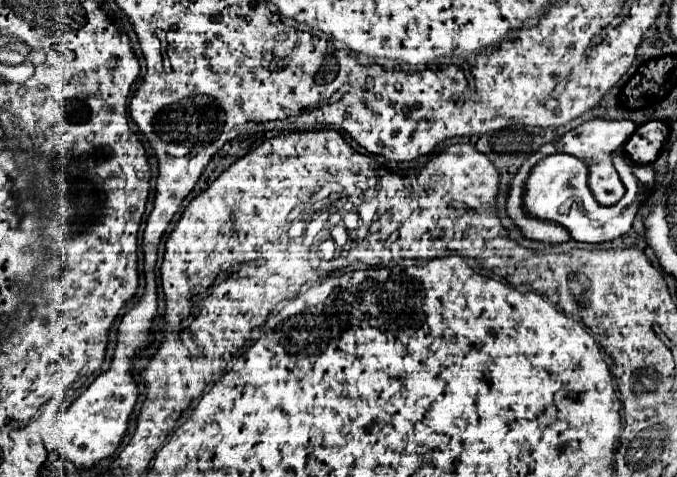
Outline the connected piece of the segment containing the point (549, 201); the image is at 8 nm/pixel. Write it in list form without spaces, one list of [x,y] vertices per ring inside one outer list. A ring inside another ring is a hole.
[[[556,153],[544,157],[536,163],[524,185],[522,209],[526,215],[542,221],[552,221],[562,225],[574,241],[582,243],[602,243],[622,237],[636,217],[640,207],[640,195],[646,195],[654,187],[654,169],[652,165],[634,165],[626,159],[624,153],[614,153],[614,167],[620,173],[620,179],[626,187],[626,195],[612,207],[602,207],[596,203],[594,195],[588,189],[588,169],[578,157],[570,157],[566,153]]]

